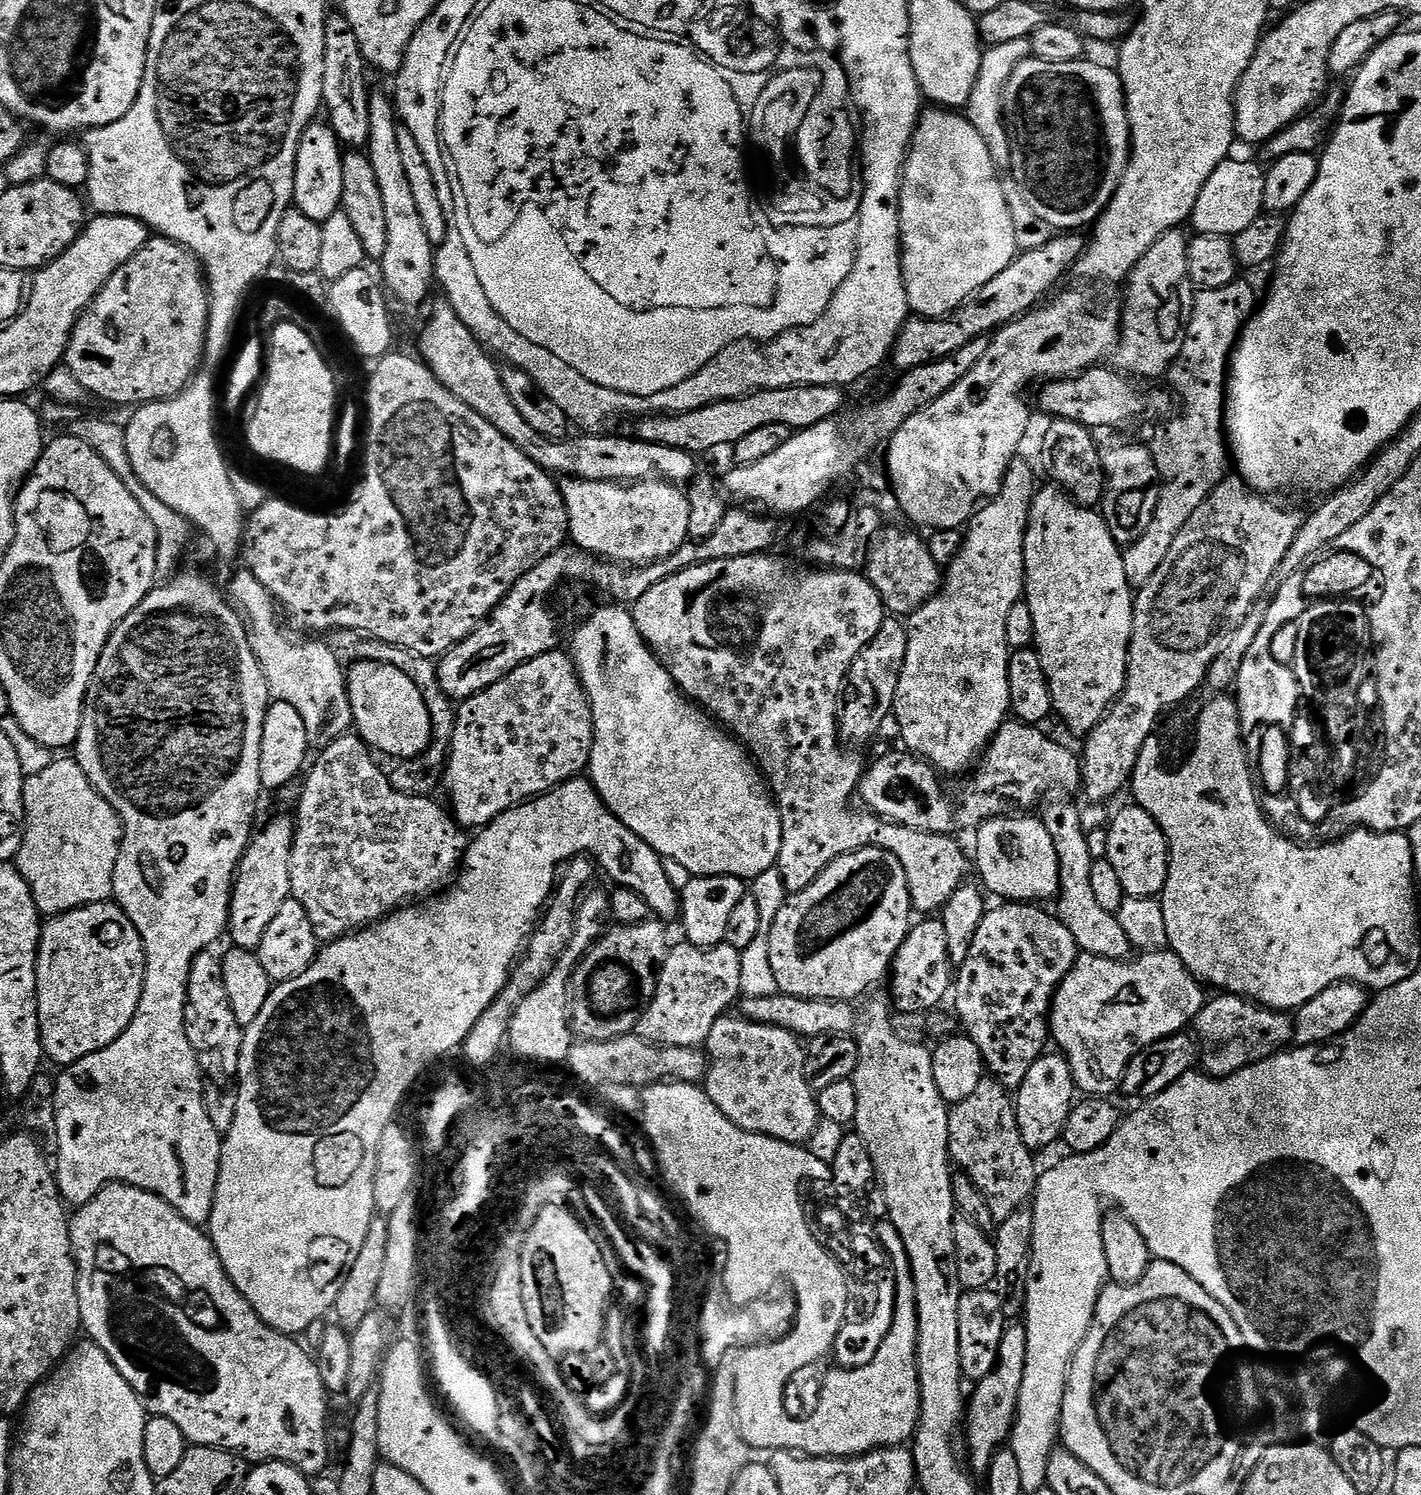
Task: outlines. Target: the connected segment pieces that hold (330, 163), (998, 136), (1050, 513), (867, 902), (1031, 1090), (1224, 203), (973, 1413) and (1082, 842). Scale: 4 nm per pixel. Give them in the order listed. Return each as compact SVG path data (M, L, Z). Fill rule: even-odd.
M327 122L309 124L298 142L292 195L294 207L302 214L306 214L306 218L314 218L322 222L330 218L330 214L341 211L343 161L342 145L334 134L332 125Z
M1019 39L1017 41L1004 42L1002 44L991 45L982 53L979 64L978 78L974 82L964 115L978 131L982 142L990 151L991 160L998 170L1006 170L1011 167L1012 151L1010 150L1008 131L1003 123L1003 103L1006 82L1020 63L1031 57L1032 43L1029 39Z
M1055 486L1041 487L1036 497L1032 499L1032 509L1026 530L1024 543L1024 595L1023 599L1030 606L1030 614L1034 614L1034 645L1037 654L1042 658L1042 670L1046 670L1046 682L1050 686L1052 695L1052 710L1058 717L1064 719L1064 724L1072 732L1087 734L1097 728L1101 720L1108 715L1113 704L1124 691L1124 684L1128 681L1128 651L1134 630L1134 590L1126 582L1126 566L1121 545L1110 534L1103 515L1099 511L1084 508L1077 504L1063 488Z
M860 848L830 862L806 890L789 895L782 910L778 910L778 918L774 918L774 926L770 926L770 970L774 970L783 995L852 1002L871 984L889 975L892 960L913 923L910 886L900 859L884 848Z
M1055 1055L1040 1056L1038 1062L1030 1066L1026 1082L1022 1082L1022 1086L1014 1094L1022 1142L1026 1142L1026 1146L1033 1150L1048 1148L1055 1140L1057 1143L1063 1137L1066 1122L1078 1100L1078 1089L1072 1077L1072 1068L1063 1055Z
M1223 160L1206 178L1206 186L1202 186L1202 194L1198 194L1198 202L1194 202L1194 210L1190 217L1192 232L1196 234L1218 234L1234 238L1242 234L1264 212L1264 195L1266 172L1262 167L1251 164L1248 160Z
M1016 1322L1004 1329L994 1370L990 1370L986 1378L975 1381L973 1388L976 1389L973 1392L971 1389L966 1400L962 1444L966 1449L967 1467L973 1473L988 1473L994 1454L1009 1443L1016 1421L1018 1394L1022 1394L1022 1374L1026 1374L1026 1330L1023 1323Z
M1068 808L1054 822L1048 824L1054 850L1058 854L1060 871L1060 890L1055 901L1055 911L1074 934L1079 951L1085 956L1097 956L1107 960L1126 960L1133 955L1134 949L1126 930L1118 922L1116 913L1107 912L1098 903L1093 889L1094 860L1088 845L1088 832L1080 829L1080 816L1074 809Z

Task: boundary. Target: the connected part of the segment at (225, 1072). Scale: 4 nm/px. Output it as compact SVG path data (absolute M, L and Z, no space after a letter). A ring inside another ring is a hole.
M213 951L200 952L191 964L190 982L188 983L188 1002L186 1008L186 1038L190 1038L190 1046L194 1046L194 1054L200 1063L201 1073L209 1081L216 1084L228 1084L240 1075L240 1059L242 1058L242 1042L244 1041L244 1028L232 1012L228 993L224 985L221 959L213 955Z

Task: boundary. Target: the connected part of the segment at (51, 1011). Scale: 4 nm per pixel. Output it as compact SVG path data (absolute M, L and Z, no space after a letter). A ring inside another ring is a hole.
M115 902L51 917L40 929L38 1022L49 1061L67 1066L110 1048L130 1026L144 989L144 943Z

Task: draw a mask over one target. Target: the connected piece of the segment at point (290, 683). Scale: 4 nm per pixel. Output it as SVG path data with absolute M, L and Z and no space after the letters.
M241 570L232 580L230 600L242 613L248 630L248 641L254 650L254 658L262 666L262 674L268 683L268 694L273 701L281 700L286 706L294 706L306 722L309 741L323 741L324 731L329 737L345 735L353 727L346 668L334 658L327 643L316 638L308 638L305 644L295 644L284 633L282 625L276 621L278 605L271 594L254 578L254 574Z

